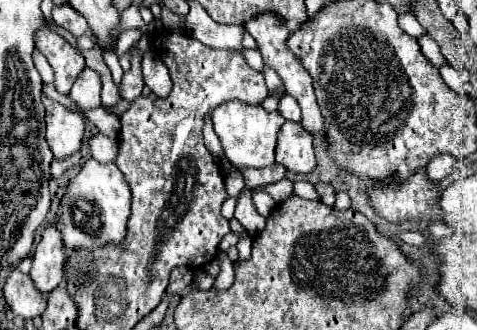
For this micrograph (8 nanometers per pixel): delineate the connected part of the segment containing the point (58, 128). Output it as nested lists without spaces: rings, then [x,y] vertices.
[[[42,95],[46,107],[46,141],[56,161],[62,161],[80,151],[84,135],[84,117],[68,111],[60,103]]]

